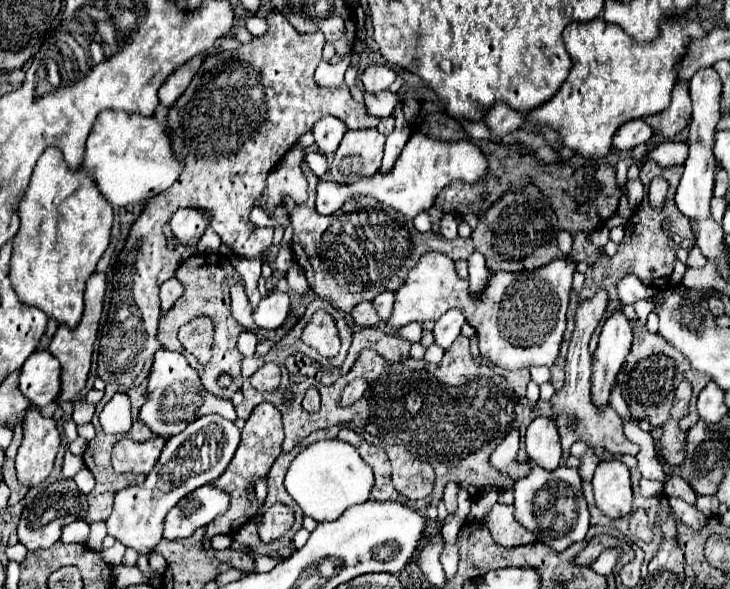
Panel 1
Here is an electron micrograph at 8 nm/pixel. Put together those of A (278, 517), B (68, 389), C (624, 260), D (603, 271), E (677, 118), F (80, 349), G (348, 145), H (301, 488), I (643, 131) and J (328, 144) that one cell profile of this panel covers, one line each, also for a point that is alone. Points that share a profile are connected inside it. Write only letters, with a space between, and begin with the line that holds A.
A
B F
C D
E
G
H
I
J

